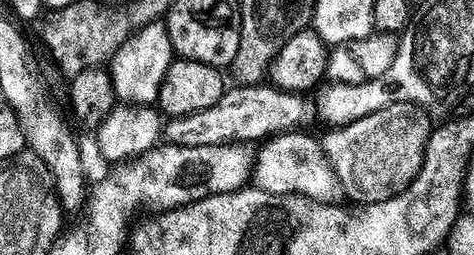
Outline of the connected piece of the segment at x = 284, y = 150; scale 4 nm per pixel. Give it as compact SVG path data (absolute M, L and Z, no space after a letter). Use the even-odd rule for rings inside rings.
M286 132L266 141L256 153L252 179L254 185L278 196L298 195L310 200L328 201L337 192L335 172L328 163L322 143L307 134Z

